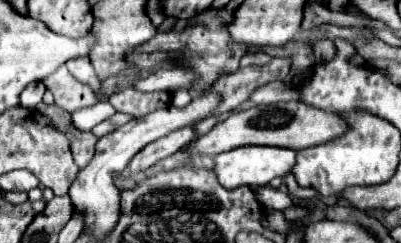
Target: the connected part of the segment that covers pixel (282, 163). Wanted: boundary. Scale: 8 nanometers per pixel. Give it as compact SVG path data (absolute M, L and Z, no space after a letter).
M242 146L224 154L218 154L214 158L214 174L218 182L226 190L234 190L242 184L246 186L266 186L272 178L276 176L286 176L292 166L294 166L294 156L296 150L286 150L286 148L274 148L274 146Z

